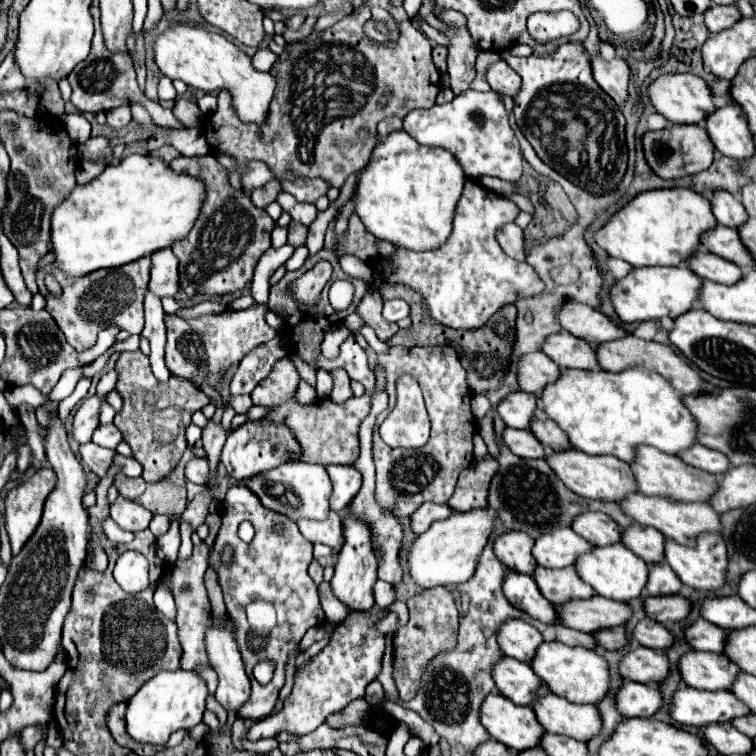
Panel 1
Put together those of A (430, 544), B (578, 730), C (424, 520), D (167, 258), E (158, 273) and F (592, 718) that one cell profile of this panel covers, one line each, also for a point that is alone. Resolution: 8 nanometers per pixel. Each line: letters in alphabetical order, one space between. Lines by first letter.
A
B F
C
D E

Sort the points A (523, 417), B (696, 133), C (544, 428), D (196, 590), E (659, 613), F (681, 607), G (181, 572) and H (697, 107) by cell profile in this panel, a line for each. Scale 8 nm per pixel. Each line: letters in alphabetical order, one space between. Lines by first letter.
A
B
C
D G
E F
H

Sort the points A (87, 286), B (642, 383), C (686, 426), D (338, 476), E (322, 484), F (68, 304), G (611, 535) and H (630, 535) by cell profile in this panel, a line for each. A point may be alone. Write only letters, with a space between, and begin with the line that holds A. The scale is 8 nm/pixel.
A F
B C
D
E
G
H

